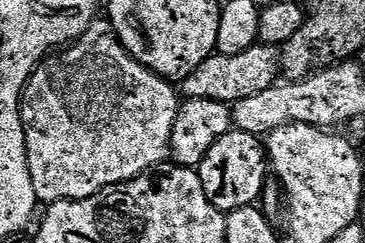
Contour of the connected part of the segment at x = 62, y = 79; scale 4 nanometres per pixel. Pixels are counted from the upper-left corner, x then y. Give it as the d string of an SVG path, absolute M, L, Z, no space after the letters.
M94 19L80 40L37 65L21 96L27 162L38 201L48 206L61 200L91 198L104 188L133 180L164 165L170 155L169 143L179 107L177 96L178 89L170 81L129 57L129 51L117 41L108 19Z

